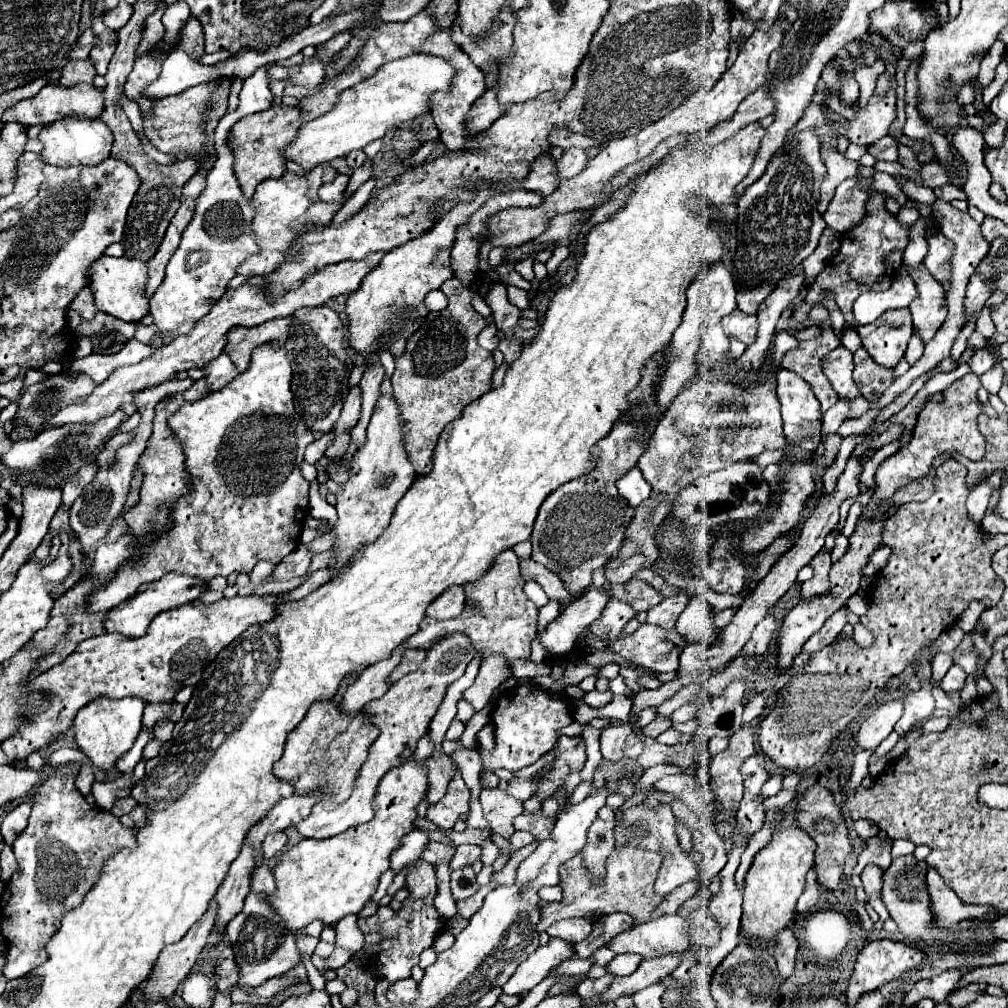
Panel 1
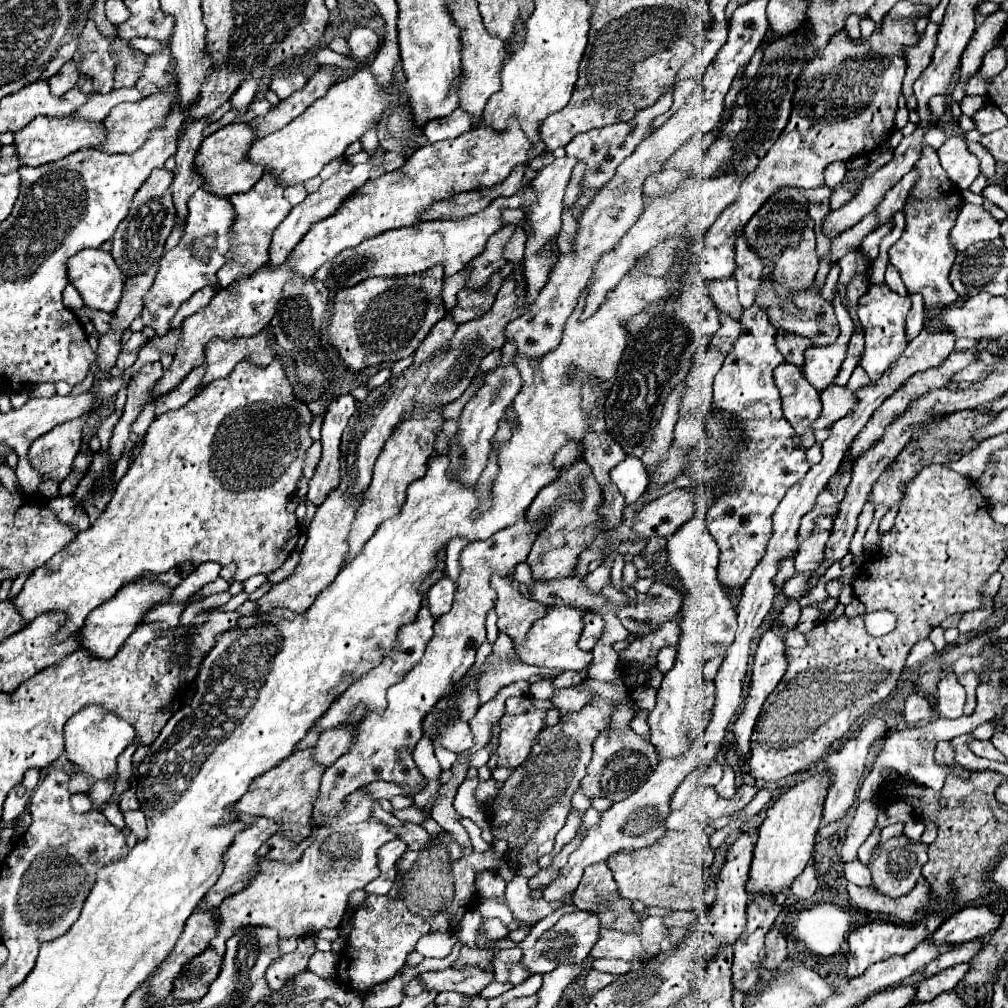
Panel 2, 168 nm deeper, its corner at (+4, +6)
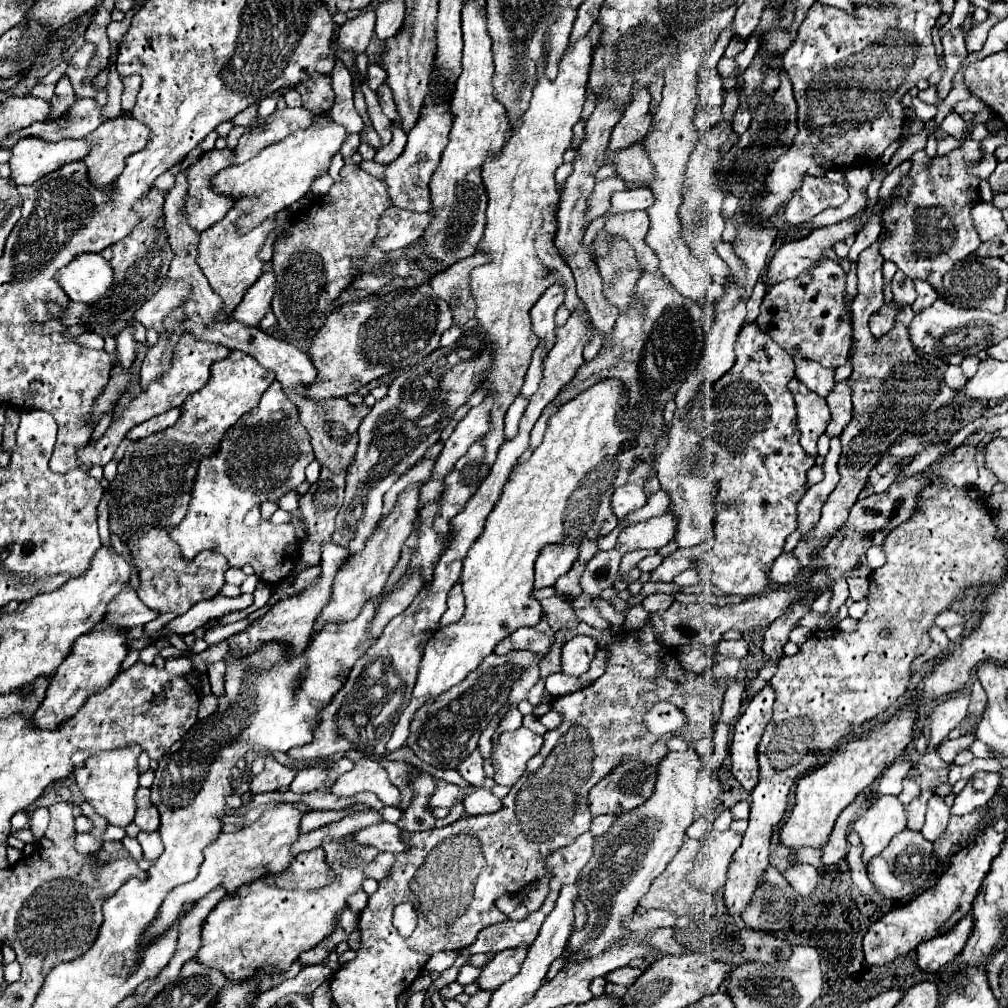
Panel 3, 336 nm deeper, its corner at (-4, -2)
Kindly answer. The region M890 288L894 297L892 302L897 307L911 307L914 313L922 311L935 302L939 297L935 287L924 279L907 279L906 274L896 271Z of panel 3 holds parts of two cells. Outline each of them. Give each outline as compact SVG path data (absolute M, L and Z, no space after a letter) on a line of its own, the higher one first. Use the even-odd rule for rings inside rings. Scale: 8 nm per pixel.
M896 271L892 281L890 281L890 288L894 297L892 302L897 307L911 307L916 301L917 293L913 279L907 279L906 274L901 271Z
M913 279L917 298L913 302L911 308L914 313L922 311L935 302L939 297L938 292L935 291L935 287L931 287L931 284L927 283L924 279Z

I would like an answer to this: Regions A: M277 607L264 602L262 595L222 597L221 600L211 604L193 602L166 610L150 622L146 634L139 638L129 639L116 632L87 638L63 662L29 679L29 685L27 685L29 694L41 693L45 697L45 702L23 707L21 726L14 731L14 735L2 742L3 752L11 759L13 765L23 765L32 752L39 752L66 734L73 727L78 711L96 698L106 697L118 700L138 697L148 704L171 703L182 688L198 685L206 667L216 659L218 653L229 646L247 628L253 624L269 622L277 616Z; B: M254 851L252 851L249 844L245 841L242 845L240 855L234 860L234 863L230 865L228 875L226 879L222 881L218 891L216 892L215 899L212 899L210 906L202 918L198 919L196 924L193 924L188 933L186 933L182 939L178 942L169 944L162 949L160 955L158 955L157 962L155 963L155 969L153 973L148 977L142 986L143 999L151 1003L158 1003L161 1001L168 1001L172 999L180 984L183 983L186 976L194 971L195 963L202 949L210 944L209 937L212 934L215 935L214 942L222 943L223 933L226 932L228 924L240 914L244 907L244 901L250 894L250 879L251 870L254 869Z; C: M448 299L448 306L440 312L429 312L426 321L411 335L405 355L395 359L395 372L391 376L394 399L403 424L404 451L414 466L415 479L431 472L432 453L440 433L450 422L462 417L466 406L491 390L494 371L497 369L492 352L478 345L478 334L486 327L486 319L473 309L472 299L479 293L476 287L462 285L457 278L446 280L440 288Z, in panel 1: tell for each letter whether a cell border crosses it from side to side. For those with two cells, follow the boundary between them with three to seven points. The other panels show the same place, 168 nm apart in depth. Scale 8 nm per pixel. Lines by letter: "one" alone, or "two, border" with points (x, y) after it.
A: one
B: two, border (215, 899), (216, 908), (214, 910), (213, 933)
C: one

